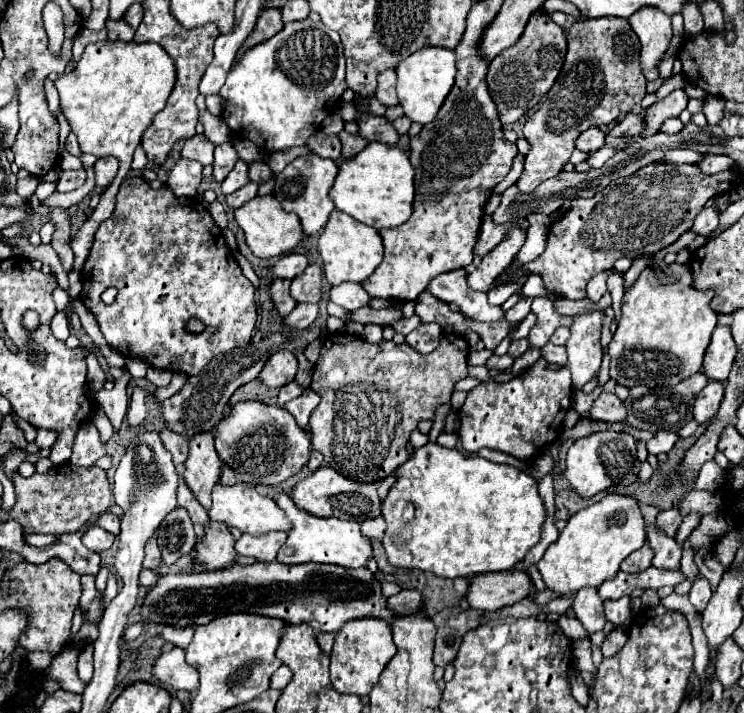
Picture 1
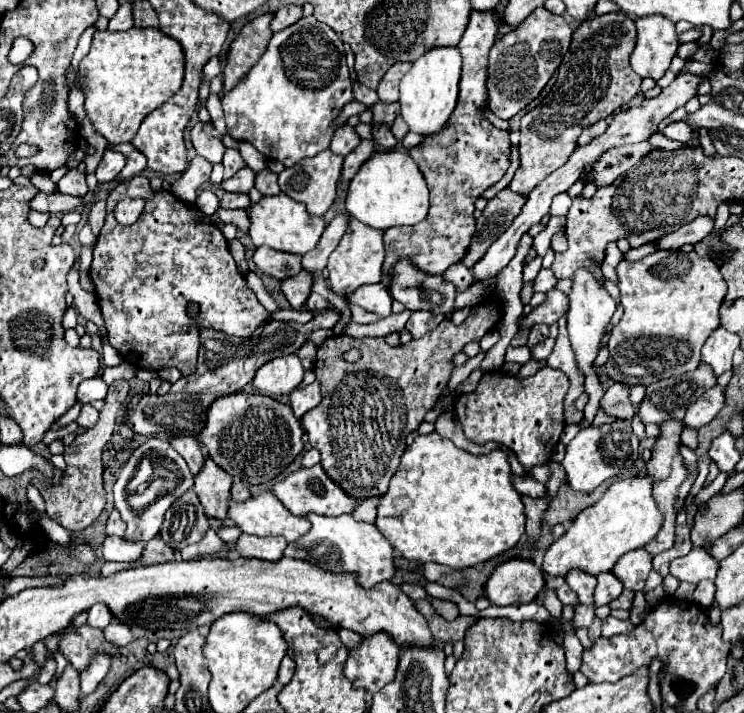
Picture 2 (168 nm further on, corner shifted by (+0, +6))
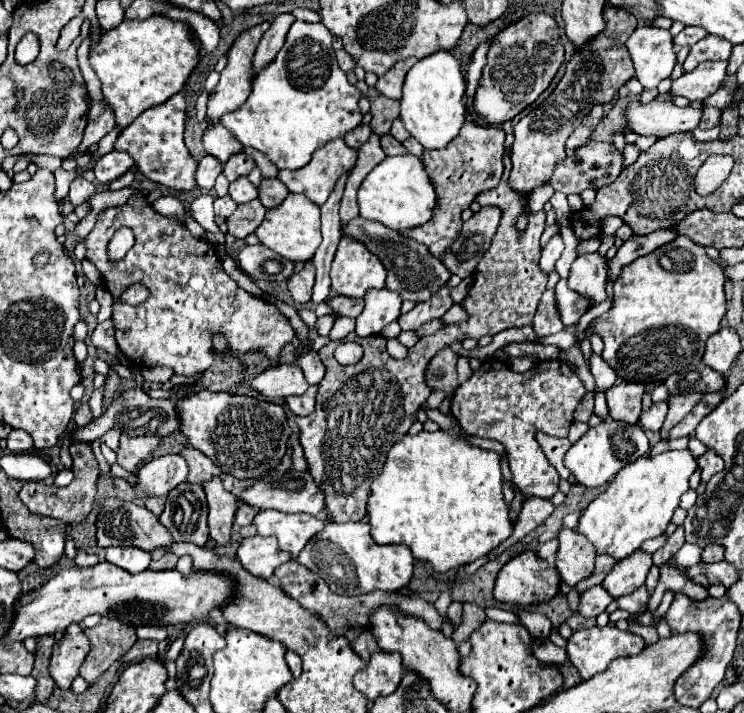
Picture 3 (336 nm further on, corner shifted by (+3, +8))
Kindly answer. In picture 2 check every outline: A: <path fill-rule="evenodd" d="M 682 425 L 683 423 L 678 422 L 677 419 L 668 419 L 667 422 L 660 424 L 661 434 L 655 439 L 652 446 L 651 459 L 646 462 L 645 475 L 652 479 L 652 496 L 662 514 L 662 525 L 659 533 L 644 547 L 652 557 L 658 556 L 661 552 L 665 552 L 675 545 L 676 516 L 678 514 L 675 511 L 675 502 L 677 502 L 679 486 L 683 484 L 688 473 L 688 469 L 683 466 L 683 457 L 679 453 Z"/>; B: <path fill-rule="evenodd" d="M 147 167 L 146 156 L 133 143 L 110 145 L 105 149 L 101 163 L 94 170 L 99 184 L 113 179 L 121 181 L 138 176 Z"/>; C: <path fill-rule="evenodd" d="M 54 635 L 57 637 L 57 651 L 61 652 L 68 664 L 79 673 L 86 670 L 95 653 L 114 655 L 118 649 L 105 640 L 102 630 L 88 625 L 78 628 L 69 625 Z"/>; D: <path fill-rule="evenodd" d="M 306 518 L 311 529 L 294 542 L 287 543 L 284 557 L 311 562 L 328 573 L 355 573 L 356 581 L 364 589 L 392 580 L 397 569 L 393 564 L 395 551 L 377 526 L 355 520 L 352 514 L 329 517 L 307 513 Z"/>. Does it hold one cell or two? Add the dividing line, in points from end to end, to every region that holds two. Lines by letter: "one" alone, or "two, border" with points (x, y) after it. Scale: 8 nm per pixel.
A: one
B: two, border (108, 146), (118, 151), (125, 158), (122, 170), (117, 176), (118, 178)
C: one
D: one

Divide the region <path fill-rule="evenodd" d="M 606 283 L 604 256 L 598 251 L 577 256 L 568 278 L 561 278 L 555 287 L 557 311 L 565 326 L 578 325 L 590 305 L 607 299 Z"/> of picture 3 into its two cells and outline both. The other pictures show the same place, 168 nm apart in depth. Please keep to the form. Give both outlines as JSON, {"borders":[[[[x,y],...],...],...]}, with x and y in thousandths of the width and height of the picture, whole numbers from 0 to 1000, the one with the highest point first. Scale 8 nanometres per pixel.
{"borders":[[[[804,352],[780,356],[766,374],[763,401],[792,419],[793,428],[808,426],[816,418],[816,377],[812,359]]],[[[754,390],[747,398],[749,436],[759,457],[772,457],[777,456],[777,450],[788,440],[793,422],[780,411],[770,408],[762,396],[762,391]]]]}

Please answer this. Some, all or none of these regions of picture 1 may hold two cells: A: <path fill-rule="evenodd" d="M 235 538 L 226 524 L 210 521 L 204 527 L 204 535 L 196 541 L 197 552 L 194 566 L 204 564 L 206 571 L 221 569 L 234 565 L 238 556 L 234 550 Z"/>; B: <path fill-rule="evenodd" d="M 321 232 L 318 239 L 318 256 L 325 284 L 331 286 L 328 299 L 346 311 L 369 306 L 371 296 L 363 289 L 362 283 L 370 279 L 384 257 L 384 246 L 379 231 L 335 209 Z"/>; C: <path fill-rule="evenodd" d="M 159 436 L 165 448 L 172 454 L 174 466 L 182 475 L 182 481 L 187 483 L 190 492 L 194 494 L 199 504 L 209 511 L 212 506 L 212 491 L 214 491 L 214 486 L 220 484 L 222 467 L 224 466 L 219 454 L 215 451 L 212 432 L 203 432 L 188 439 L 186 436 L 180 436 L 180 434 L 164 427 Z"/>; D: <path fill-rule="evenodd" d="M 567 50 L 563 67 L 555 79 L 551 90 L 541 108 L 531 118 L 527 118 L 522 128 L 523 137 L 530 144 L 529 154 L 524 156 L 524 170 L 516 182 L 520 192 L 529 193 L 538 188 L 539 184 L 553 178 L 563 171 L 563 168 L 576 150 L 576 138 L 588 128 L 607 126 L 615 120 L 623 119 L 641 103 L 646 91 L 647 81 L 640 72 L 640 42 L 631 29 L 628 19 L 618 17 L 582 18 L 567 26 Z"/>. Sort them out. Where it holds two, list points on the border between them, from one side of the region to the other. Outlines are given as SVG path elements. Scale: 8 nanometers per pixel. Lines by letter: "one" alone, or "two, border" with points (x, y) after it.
A: one
B: two, border (361, 284), (342, 282), (331, 286)
C: two, border (189, 439), (187, 457), (181, 473)
D: one

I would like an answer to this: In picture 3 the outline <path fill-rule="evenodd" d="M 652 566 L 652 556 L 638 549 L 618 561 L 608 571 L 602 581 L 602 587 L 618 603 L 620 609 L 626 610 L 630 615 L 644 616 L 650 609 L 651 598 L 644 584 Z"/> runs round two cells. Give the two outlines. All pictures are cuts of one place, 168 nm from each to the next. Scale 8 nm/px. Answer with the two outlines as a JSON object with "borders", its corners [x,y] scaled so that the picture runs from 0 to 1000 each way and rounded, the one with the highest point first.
{"borders":[[[[866,773],[849,774],[849,778],[831,787],[809,815],[809,823],[829,842],[835,836],[849,833],[867,819],[871,801],[878,794],[876,780]]],[[[863,820],[849,830],[849,833],[835,836],[827,842],[831,846],[831,851],[841,856],[847,863],[856,861],[866,864],[867,858],[874,854],[872,842],[875,839],[875,833],[868,825],[870,822]]]]}

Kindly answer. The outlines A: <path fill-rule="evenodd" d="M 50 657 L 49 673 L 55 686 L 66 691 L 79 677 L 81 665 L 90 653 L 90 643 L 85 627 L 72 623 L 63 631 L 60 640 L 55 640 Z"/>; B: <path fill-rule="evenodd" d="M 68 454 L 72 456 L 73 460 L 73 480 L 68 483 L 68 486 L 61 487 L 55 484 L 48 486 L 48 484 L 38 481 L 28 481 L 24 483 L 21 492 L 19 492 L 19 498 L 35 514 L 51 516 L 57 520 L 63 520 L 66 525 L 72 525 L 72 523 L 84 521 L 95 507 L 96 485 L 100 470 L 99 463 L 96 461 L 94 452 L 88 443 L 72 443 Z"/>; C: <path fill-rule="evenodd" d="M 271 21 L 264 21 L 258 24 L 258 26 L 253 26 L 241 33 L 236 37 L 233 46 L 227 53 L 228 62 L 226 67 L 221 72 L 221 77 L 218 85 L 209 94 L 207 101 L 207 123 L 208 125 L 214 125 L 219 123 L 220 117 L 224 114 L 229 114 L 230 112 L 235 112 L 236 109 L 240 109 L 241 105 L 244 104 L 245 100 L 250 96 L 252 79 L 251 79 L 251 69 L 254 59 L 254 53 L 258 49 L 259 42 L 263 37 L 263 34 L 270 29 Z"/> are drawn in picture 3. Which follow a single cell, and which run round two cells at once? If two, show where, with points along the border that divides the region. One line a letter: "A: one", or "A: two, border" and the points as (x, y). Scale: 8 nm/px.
A: one
B: one
C: one

